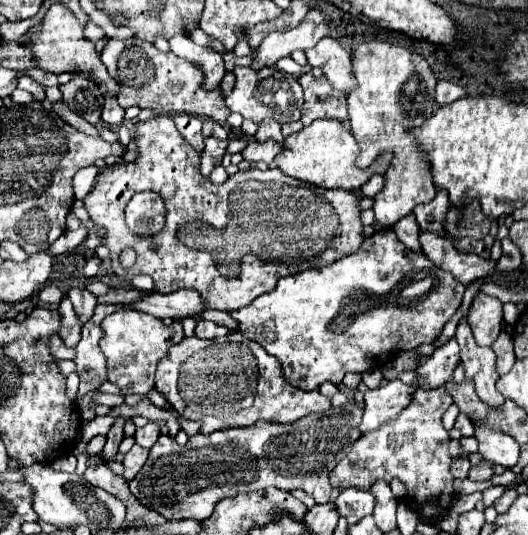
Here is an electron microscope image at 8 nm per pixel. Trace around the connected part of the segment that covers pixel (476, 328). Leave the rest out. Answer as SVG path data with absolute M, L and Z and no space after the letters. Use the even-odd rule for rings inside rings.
M478 292L468 312L468 324L474 332L476 342L480 346L490 346L494 338L500 334L502 302L494 296Z

